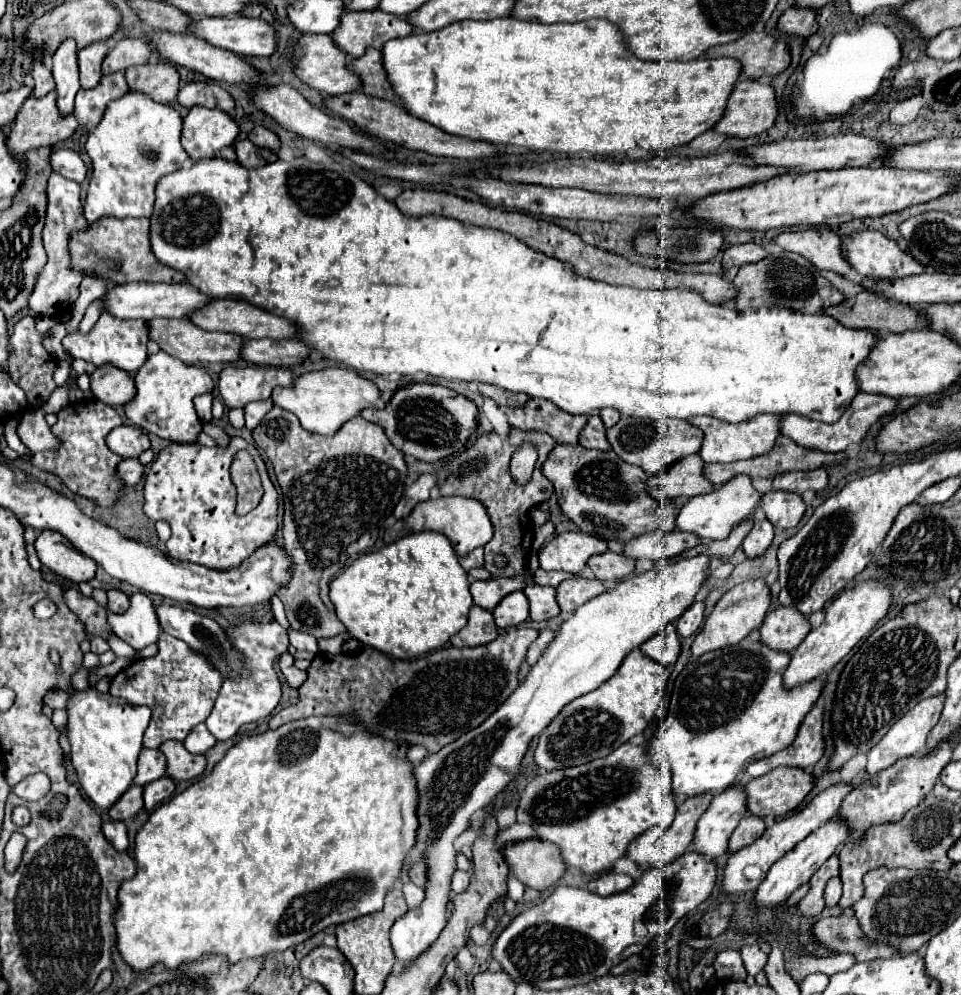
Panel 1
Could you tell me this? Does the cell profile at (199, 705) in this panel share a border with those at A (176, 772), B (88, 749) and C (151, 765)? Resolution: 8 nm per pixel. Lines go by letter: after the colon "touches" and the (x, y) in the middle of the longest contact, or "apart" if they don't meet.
A: touches (169, 740)
B: touches (136, 704)
C: touches (150, 747)

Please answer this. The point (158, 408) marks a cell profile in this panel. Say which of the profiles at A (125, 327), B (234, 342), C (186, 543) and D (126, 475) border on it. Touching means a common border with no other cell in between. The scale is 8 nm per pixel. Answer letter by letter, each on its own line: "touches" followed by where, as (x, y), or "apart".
A: touches (143, 364)
B: touches (180, 359)
C: touches (183, 443)
D: apart

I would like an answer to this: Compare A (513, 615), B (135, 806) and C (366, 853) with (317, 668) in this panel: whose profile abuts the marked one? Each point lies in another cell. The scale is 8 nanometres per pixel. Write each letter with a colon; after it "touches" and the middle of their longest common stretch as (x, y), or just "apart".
A: touches (511, 627)
B: apart
C: touches (350, 722)

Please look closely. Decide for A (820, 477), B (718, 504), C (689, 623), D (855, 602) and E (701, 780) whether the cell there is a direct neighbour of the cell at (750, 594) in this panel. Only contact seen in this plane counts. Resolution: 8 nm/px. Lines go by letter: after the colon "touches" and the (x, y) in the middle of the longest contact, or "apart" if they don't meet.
A: apart
B: apart
C: touches (700, 627)
D: apart
E: touches (720, 649)

